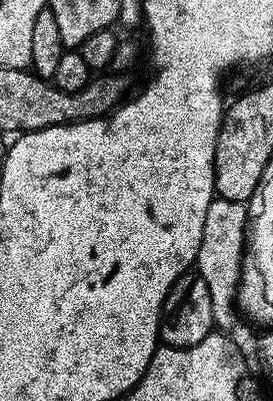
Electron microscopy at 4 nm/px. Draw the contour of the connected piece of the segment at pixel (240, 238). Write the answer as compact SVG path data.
M216 197L211 201L209 210L205 213L204 226L201 227L201 247L197 272L205 284L209 286L209 299L213 299L213 319L216 326L223 331L231 331L235 320L241 317L237 308L239 283L245 276L245 250L249 232L249 209L246 202L225 200Z

